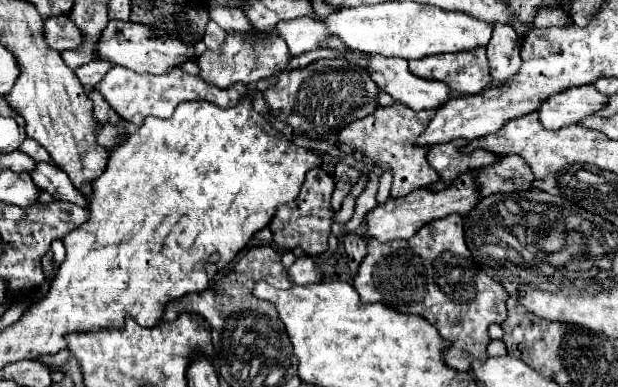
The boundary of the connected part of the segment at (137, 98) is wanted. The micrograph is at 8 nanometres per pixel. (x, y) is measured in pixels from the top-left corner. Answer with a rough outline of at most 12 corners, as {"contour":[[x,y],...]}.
{"contour":[[113,65],[93,87],[125,121],[171,117],[181,101],[233,107],[257,89],[237,83],[221,91],[183,73],[135,73]]}

